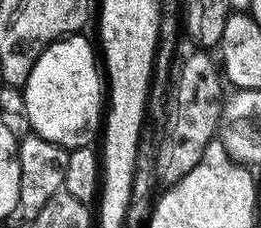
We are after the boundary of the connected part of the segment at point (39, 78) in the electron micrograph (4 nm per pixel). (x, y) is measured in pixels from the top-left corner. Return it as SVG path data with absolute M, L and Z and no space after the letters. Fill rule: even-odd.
M79 32L70 35L69 38L53 42L36 60L24 87L30 130L67 151L72 151L78 146L91 145L99 133L100 123L104 118L104 78L100 73L95 43L93 41L90 43L86 36L85 33Z

